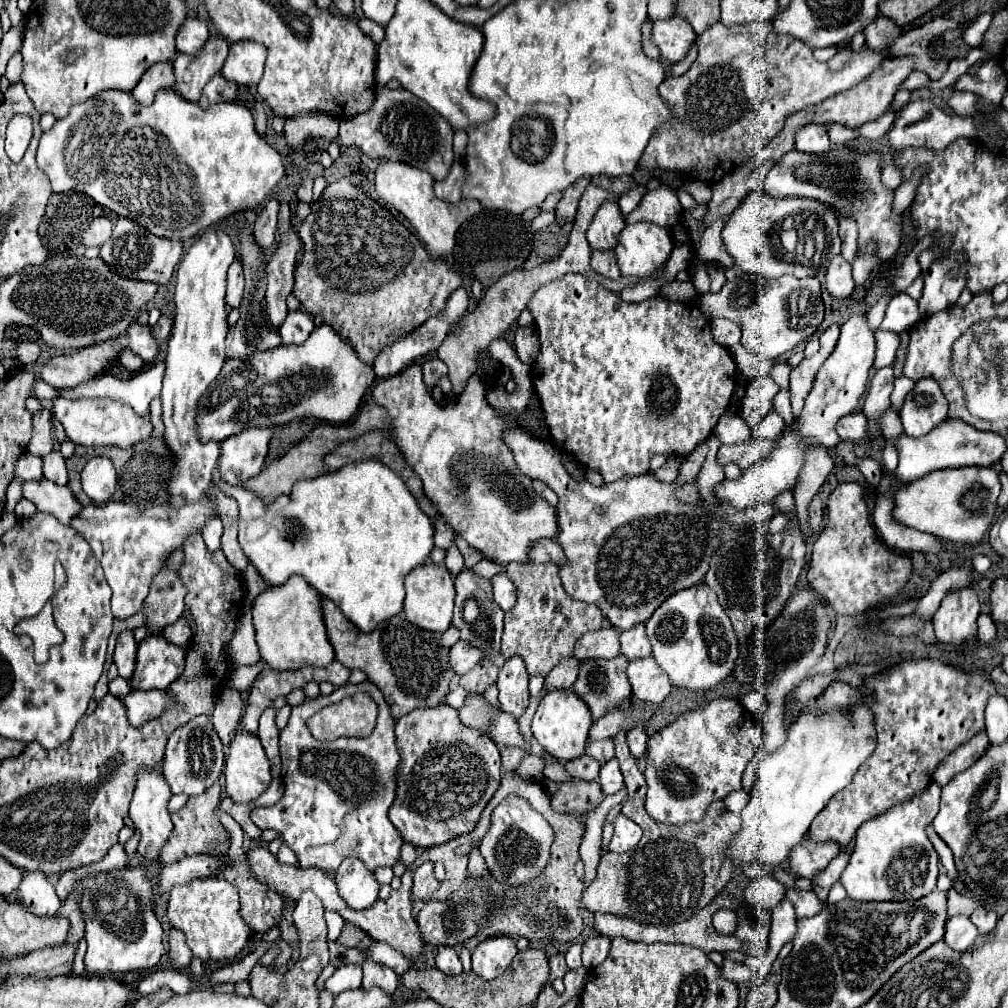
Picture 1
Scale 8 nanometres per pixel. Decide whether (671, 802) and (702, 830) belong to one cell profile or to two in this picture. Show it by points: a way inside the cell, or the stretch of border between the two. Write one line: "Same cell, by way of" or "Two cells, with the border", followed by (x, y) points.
Two cells, with the border (644, 772), (647, 782), (645, 809), (659, 823), (681, 826), (690, 822), (700, 821), (704, 817), (705, 811), (715, 801), (723, 800)

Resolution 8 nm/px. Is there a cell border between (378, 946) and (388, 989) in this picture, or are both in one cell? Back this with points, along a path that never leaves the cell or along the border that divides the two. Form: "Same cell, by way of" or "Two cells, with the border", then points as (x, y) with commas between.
Two cells, with the border (366, 958), (375, 961), (375, 963), (378, 963), (379, 965), (389, 966), (399, 977)

